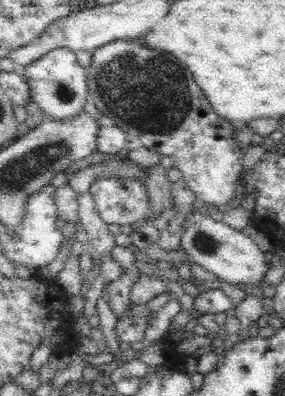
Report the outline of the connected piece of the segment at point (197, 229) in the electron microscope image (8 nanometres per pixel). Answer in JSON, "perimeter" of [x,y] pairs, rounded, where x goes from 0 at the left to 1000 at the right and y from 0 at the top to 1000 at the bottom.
{"perimeter":[[[688,533],[667,540],[628,616],[677,662],[807,717],[905,717],[923,712],[944,679],[933,636],[916,634],[870,591],[800,571],[786,558],[744,553],[730,538]]]}

